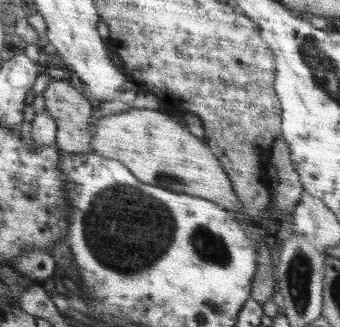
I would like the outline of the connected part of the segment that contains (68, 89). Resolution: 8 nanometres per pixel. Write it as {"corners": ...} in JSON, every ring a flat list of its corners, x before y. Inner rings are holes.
{"corners":[[51,78,48,87,42,93,44,96,44,109,52,116,58,131,55,144,68,154,92,153,91,139,96,134,95,122,92,120,92,110,96,106,91,98,83,92,75,81,69,79]]}

